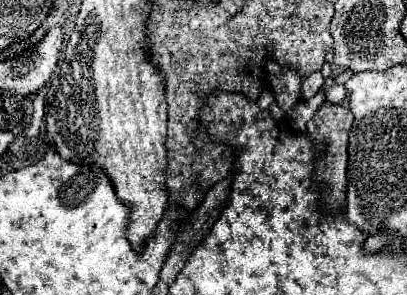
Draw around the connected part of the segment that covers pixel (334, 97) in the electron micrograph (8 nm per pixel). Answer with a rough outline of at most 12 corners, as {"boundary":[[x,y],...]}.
{"boundary":[[333,84],[326,92],[326,100],[343,104],[347,96],[344,85]]}

